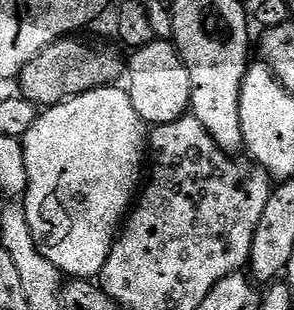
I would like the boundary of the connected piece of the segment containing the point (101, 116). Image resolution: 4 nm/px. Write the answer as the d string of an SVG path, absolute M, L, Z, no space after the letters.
M112 85L74 95L64 103L46 108L21 142L27 174L27 189L21 202L29 229L36 237L47 235L46 257L64 276L94 280L101 273L111 244L140 190L145 156L149 151L148 124L143 122L137 109L133 109L133 101L126 90Z

